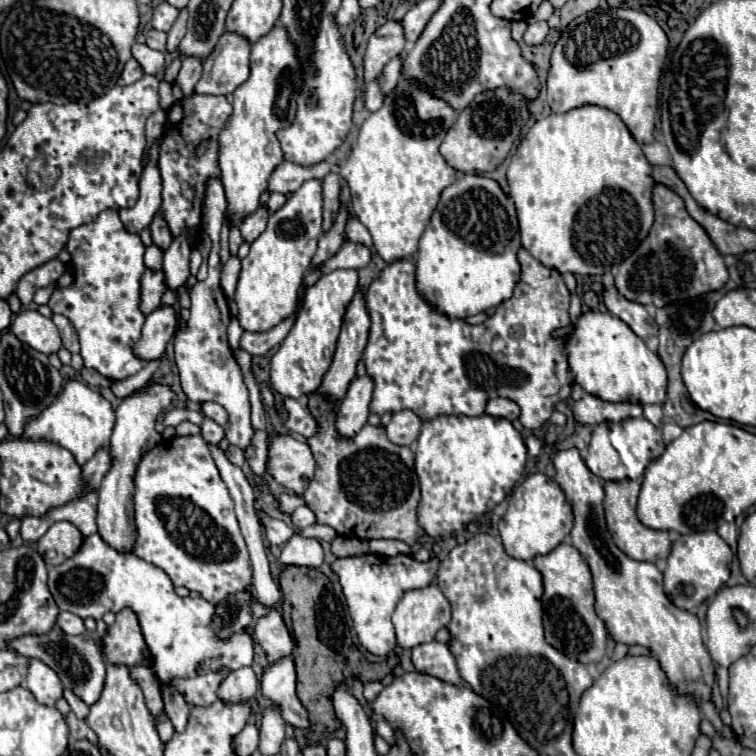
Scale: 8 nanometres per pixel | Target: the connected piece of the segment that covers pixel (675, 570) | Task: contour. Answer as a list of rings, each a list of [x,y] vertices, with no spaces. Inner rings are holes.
[[[716,531],[680,535],[672,543],[668,565],[664,571],[664,591],[668,599],[676,607],[688,609],[688,611],[694,605],[700,605],[730,579],[730,561],[732,561],[732,551]]]

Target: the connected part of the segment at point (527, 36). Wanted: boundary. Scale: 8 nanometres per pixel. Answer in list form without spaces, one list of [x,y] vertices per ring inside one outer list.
[[[536,21],[534,25],[528,25],[524,33],[524,43],[526,45],[542,45],[548,35],[548,23],[546,21]]]

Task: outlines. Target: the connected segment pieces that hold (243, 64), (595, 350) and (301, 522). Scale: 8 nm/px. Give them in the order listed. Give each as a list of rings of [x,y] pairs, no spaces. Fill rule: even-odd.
[[[224,33],[214,51],[204,59],[204,71],[200,81],[194,85],[194,93],[200,95],[228,95],[240,87],[248,75],[248,57],[252,45],[236,35]]]
[[[586,311],[566,343],[570,371],[584,391],[612,403],[628,401],[640,405],[664,405],[666,369],[660,357],[618,317],[600,311]]]
[[[306,505],[298,507],[298,509],[290,515],[290,519],[292,519],[292,523],[294,523],[298,529],[304,529],[304,527],[310,527],[310,525],[316,523],[316,515],[314,515],[312,509],[308,509]]]

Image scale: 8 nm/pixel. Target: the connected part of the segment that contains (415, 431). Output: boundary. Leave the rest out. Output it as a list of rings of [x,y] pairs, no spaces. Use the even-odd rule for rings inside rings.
[[[402,409],[392,415],[390,423],[386,425],[386,431],[388,431],[388,439],[392,443],[412,445],[420,435],[420,427],[422,427],[422,419],[416,413],[412,413],[410,409]]]

